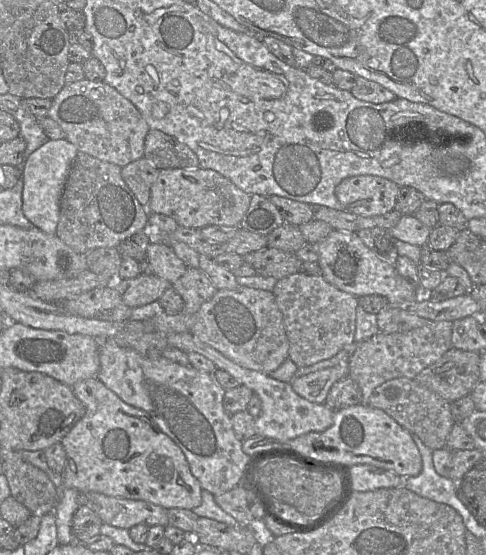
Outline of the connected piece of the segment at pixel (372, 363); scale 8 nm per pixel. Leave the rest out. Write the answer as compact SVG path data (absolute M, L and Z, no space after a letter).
M433 321L425 326L401 333L378 332L371 338L357 343L354 353L348 360L350 376L359 386L362 392L362 402L359 405L368 405L369 398L375 388L386 381L396 378L415 379L425 368L437 362L452 346L452 326L450 321Z

